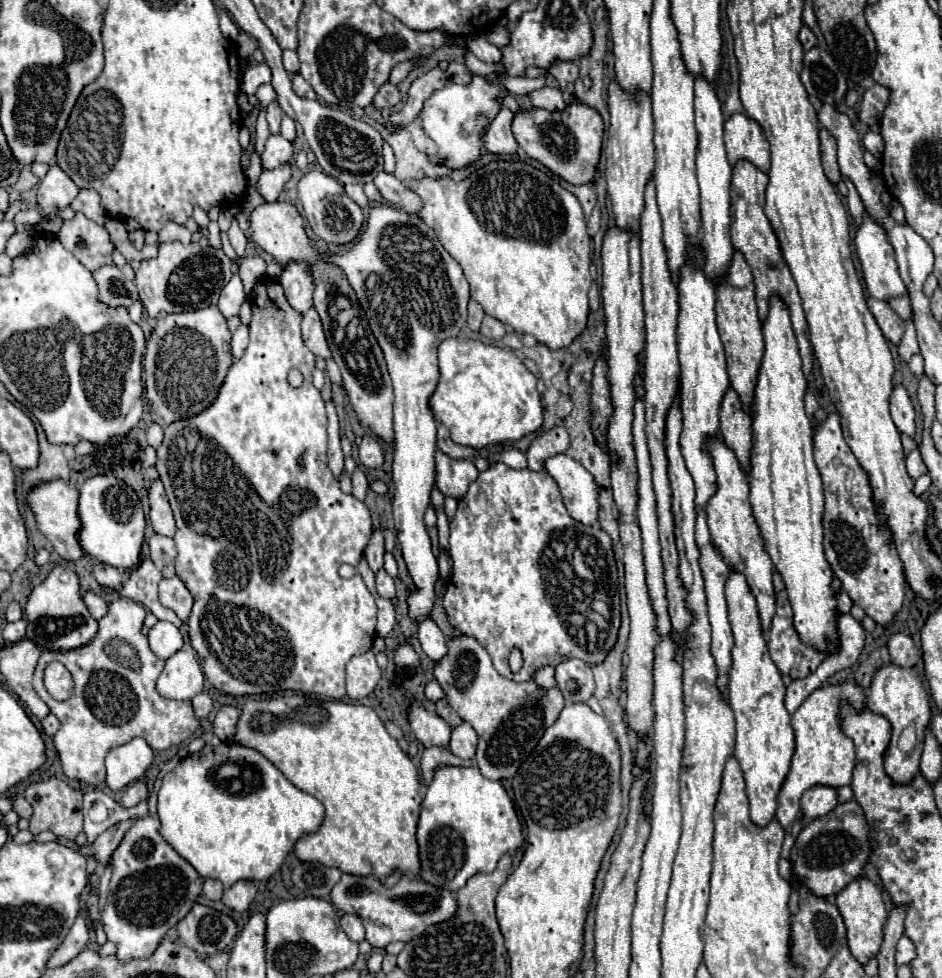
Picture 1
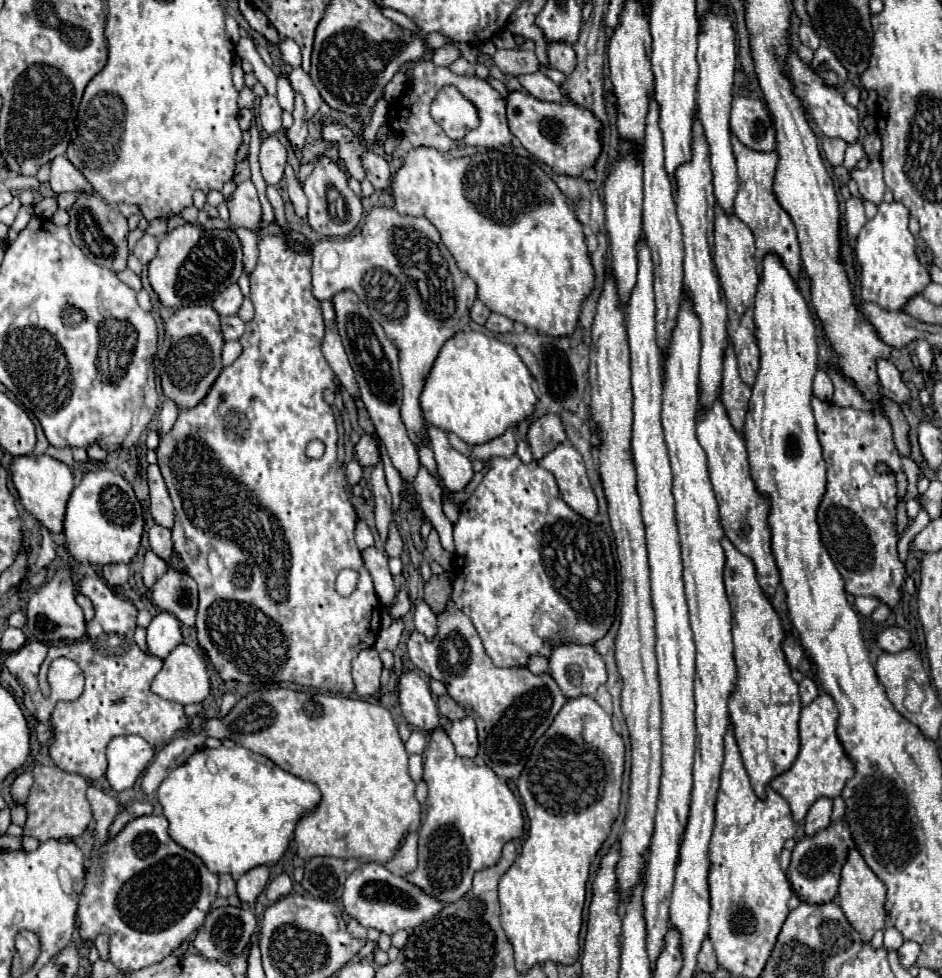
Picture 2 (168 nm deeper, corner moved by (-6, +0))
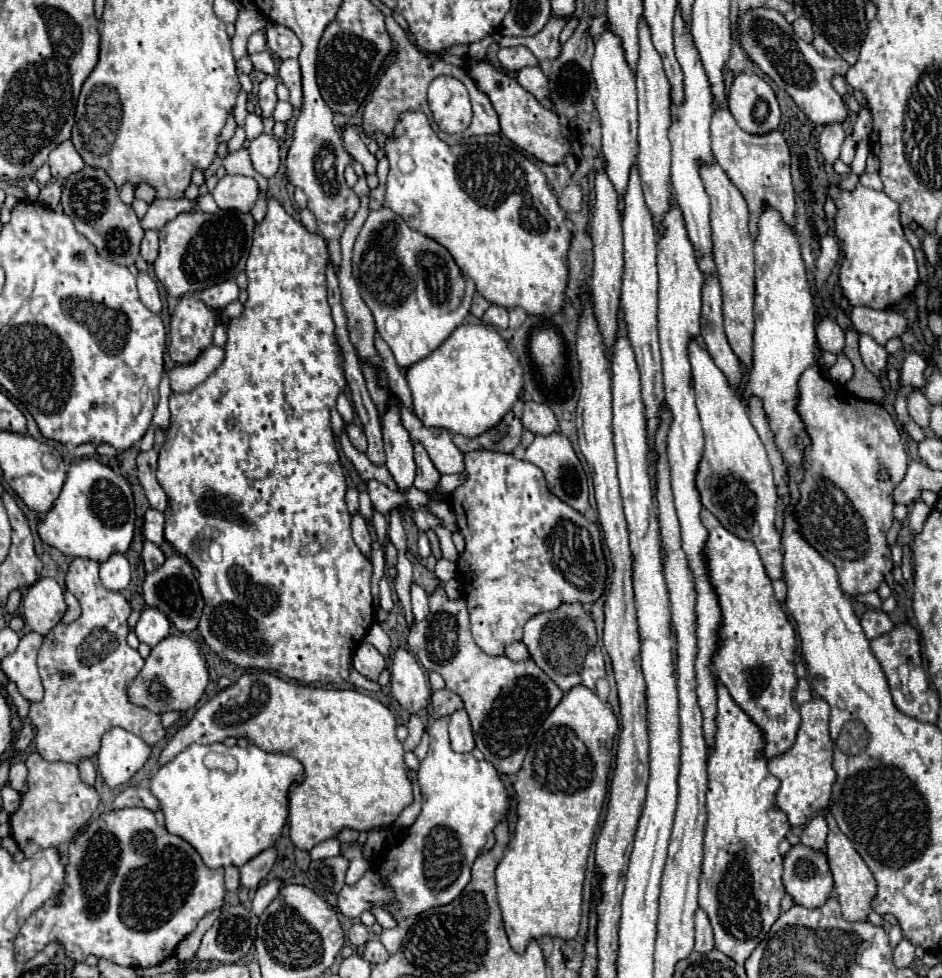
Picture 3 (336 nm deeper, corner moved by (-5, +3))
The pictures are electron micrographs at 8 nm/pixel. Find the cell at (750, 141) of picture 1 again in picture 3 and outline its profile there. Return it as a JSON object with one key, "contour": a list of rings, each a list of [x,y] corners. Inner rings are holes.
{"contour":[[[741,73],[733,79],[727,107],[741,129],[753,135],[765,135],[779,127],[781,111],[773,89],[757,75]]]}

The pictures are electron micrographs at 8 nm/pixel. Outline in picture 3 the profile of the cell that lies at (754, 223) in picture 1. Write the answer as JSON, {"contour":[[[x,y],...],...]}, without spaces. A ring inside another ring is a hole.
{"contour":[[[719,109],[713,113],[711,121],[711,149],[715,155],[715,161],[723,167],[727,177],[733,181],[733,185],[741,191],[749,205],[749,229],[751,237],[757,235],[757,219],[761,217],[761,209],[769,205],[771,209],[777,209],[783,217],[783,221],[793,227],[795,221],[795,191],[791,183],[791,155],[789,147],[779,131],[771,131],[767,135],[751,135],[745,133],[729,109]]]}

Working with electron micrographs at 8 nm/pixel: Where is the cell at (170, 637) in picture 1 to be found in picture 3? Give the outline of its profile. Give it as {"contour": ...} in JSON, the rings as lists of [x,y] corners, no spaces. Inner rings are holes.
{"contour":[[[147,607],[141,613],[141,617],[135,625],[135,633],[137,633],[139,641],[147,643],[149,647],[153,647],[161,639],[165,639],[169,635],[169,629],[171,629],[169,619],[159,609],[151,609],[151,607]]]}

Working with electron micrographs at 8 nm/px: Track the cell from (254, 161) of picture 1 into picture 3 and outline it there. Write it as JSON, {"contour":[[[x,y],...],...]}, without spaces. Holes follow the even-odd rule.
{"contour":[[[265,77],[261,87],[259,87],[259,107],[263,111],[263,119],[271,119],[275,105],[277,105],[277,95],[275,95],[275,85],[277,79],[275,77]]]}

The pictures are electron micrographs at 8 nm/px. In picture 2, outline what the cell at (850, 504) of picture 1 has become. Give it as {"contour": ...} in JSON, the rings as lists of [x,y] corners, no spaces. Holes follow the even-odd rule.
{"contour":[[[812,396],[812,410],[826,462],[826,494],[816,518],[822,544],[842,574],[848,594],[878,596],[884,604],[894,606],[900,600],[900,586],[904,582],[904,564],[896,552],[896,504],[900,498],[894,490],[894,476],[878,474],[874,466],[876,462],[886,462],[894,472],[904,472],[908,478],[904,498],[914,498],[918,496],[918,464],[898,454],[890,422],[882,412],[840,408],[816,396]]]}

